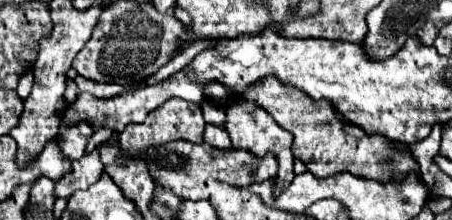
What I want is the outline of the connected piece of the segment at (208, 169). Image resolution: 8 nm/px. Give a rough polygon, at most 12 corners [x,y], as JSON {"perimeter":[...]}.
{"perimeter":[[171,141],[139,153],[165,191],[209,199],[215,181],[249,187],[277,175],[271,155]]}

